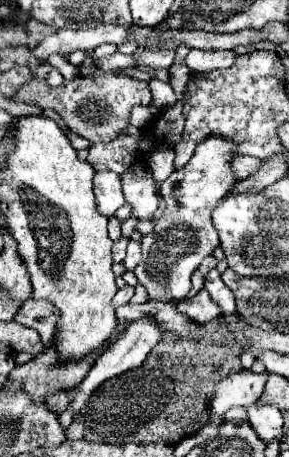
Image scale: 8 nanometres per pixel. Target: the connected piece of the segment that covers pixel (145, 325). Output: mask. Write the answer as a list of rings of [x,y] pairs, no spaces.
[[[146,315],[144,319],[138,319],[138,321],[134,321],[134,323],[130,323],[130,325],[126,327],[126,331],[122,333],[122,337],[120,337],[116,343],[112,343],[112,345],[98,357],[98,361],[92,365],[90,373],[86,375],[86,379],[84,379],[78,387],[72,389],[72,393],[74,393],[74,395],[72,395],[72,411],[74,411],[74,417],[80,413],[80,409],[88,403],[88,399],[92,397],[92,393],[94,393],[104,381],[108,381],[108,379],[112,379],[112,377],[118,377],[120,373],[126,373],[126,371],[130,371],[130,369],[140,367],[140,365],[144,363],[144,359],[148,357],[148,353],[154,349],[154,345],[162,339],[162,335],[164,335],[162,327],[160,327],[150,315]]]

